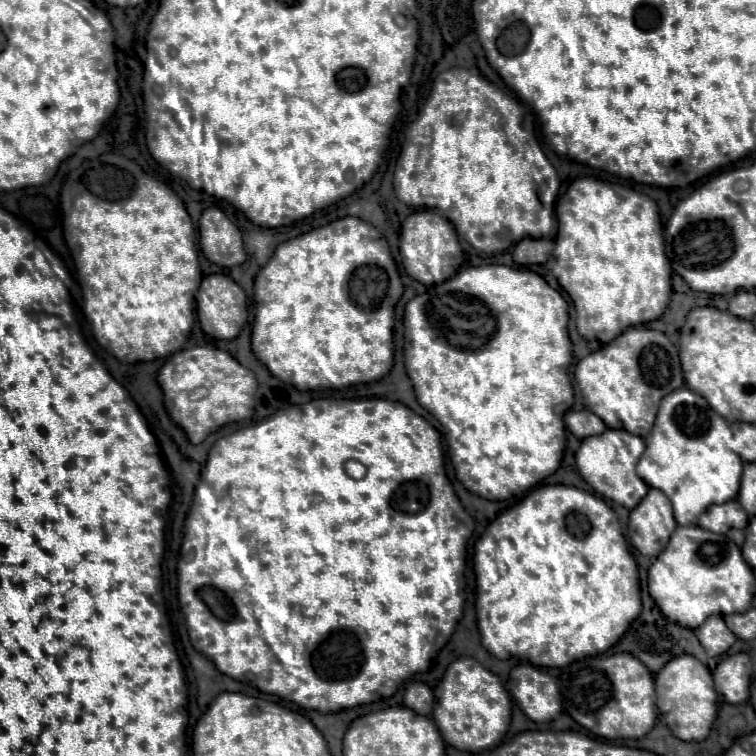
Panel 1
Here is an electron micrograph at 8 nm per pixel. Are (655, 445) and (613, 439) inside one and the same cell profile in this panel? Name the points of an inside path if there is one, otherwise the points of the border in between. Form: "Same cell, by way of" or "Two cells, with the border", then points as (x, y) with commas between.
Two cells, with the border (645, 439), (645, 452), (639, 459), (638, 465), (636, 466), (636, 472), (638, 473), (638, 476), (649, 486), (649, 488)

